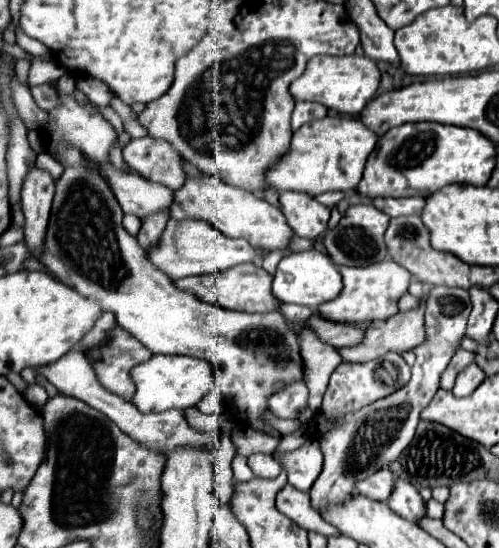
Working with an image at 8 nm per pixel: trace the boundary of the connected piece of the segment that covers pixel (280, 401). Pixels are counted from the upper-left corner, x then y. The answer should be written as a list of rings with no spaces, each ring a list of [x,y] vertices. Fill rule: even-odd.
[[[292,382],[270,398],[270,412],[276,418],[295,419],[304,408],[308,408],[308,388],[304,382]]]

